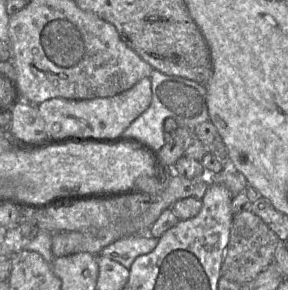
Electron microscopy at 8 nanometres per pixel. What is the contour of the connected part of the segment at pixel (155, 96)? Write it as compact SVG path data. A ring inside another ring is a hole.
M154 68L150 78L151 104L119 135L136 139L152 150L159 150L166 143L163 136L163 122L166 118L172 117L178 126L188 128L192 133L196 125L209 121L207 89L204 84L180 76L164 74Z

